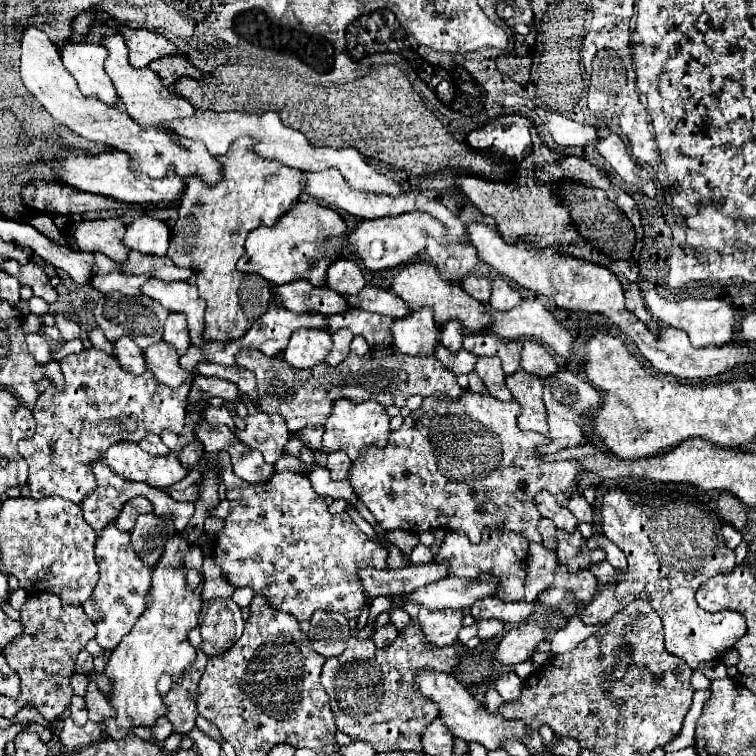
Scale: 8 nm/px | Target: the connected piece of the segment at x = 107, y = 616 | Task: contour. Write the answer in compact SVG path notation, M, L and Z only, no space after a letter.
M108 524L108 528L104 528L102 536L96 540L96 562L100 566L100 580L92 596L82 604L82 608L98 630L96 642L106 650L114 650L120 644L122 636L132 630L146 608L144 598L150 588L152 568L144 566L142 560L136 556L130 544L130 534L120 532L114 524Z

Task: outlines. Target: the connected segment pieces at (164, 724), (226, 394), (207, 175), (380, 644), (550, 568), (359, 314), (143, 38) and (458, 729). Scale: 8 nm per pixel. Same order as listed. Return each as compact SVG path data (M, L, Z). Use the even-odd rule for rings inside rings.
M160 716L160 720L156 720L156 724L154 724L150 730L152 730L154 740L164 742L164 740L172 734L172 724L168 722L168 718L166 718L166 716Z
M196 376L196 380L190 386L188 400L192 406L200 404L200 400L210 400L210 398L222 398L222 400L236 400L236 384L220 380L220 378L208 378L208 376Z
M34 26L24 30L20 74L22 74L26 88L58 122L66 124L70 130L74 130L76 134L92 142L100 142L100 144L106 144L110 148L130 154L134 170L144 172L152 178L162 178L172 170L180 178L196 176L210 188L224 180L222 164L214 156L210 156L210 152L206 150L202 142L194 142L194 140L188 140L188 138L182 138L170 132L162 132L152 126L144 128L138 122L134 122L128 116L128 112L120 110L118 106L108 106L100 102L96 96L84 96L78 90L78 84L72 78L72 74L64 68L58 48L50 42L50 38L44 32L40 32Z
M394 624L380 626L380 628L376 628L374 634L372 634L372 638L374 638L374 642L376 642L376 648L386 648L386 646L390 646L390 644L396 640L396 636L398 636L398 630L396 630Z
M530 544L528 554L528 576L526 576L526 602L534 602L542 590L554 582L554 570L558 558L554 552L548 552L542 544Z
M346 310L344 314L332 314L326 318L328 332L334 334L342 328L348 328L354 336L362 336L372 348L386 348L392 346L390 340L390 324L392 318L364 312L364 310Z
M124 26L120 30L120 34L124 36L124 40L128 42L128 50L130 50L130 60L136 68L146 68L150 66L150 62L164 58L164 56L174 56L178 54L176 44L172 44L168 38L164 38L158 32L150 32L150 30L136 30L136 28L128 28Z
M422 668L420 672L416 672L414 676L414 682L418 684L420 692L424 694L424 698L428 698L430 702L438 704L440 708L440 718L444 720L446 728L456 736L456 738L462 738L466 742L480 742L486 750L496 750L496 748L502 748L502 744L506 740L520 740L522 744L526 744L528 752L530 754L538 754L538 750L544 746L542 744L542 738L538 732L530 732L530 734L524 734L524 724L520 722L510 722L510 720L504 720L492 712L488 712L482 704L478 704L472 694L452 676L452 674L446 674L446 672L434 672L434 670L428 670L428 668Z

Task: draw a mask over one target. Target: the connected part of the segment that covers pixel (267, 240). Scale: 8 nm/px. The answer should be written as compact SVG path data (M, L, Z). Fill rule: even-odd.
M312 200L298 202L272 228L260 226L248 234L246 256L238 260L238 270L260 274L272 284L288 284L288 280L304 278L312 286L324 286L328 266L342 254L344 234L346 224L338 212Z

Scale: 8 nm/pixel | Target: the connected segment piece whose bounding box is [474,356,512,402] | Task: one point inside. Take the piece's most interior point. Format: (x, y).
(489, 369)

